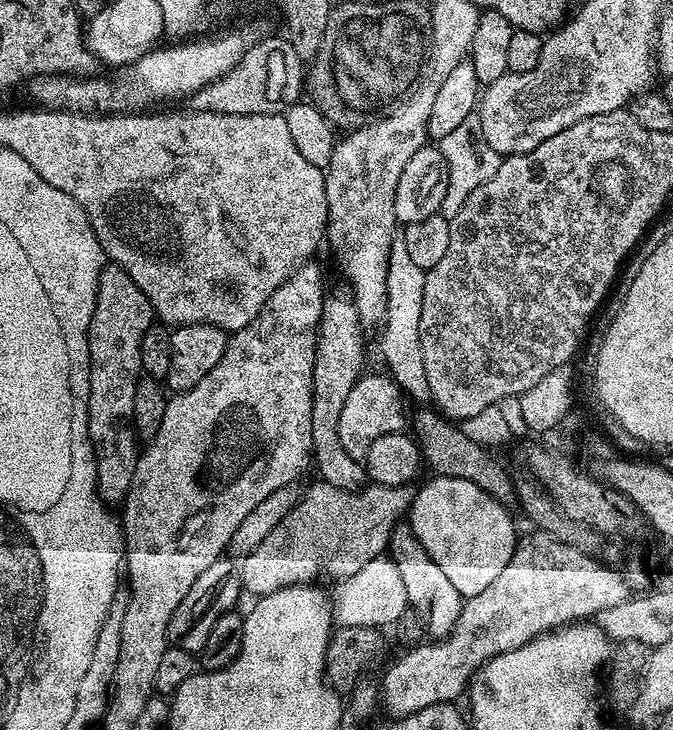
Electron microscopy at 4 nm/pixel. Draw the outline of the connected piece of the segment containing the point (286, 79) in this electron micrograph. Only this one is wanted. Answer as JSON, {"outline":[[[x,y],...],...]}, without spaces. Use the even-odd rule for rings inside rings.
{"outline":[[[265,35],[222,78],[202,86],[202,90],[193,92],[190,97],[190,108],[194,112],[217,112],[218,114],[283,114],[288,107],[301,99],[306,88],[306,64],[298,58],[297,51],[283,35]]]}

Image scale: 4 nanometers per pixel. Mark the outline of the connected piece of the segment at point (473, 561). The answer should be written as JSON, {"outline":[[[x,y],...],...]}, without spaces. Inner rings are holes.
{"outline":[[[433,475],[416,488],[410,509],[412,533],[422,542],[426,554],[438,562],[454,590],[462,597],[482,594],[514,554],[518,543],[516,524],[509,509],[486,490],[453,476]]]}

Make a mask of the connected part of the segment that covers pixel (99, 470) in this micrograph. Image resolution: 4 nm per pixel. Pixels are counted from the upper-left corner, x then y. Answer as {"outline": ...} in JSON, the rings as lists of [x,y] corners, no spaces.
{"outline":[[[105,263],[98,280],[96,305],[88,331],[90,354],[90,395],[88,396],[88,437],[96,453],[96,491],[109,505],[119,505],[131,489],[138,437],[132,427],[134,390],[142,378],[140,347],[146,330],[154,322],[152,303],[138,290],[134,278],[122,266]]]}

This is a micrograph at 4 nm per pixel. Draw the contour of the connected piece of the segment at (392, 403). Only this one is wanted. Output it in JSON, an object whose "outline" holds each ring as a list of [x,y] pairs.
{"outline":[[[361,375],[350,390],[345,406],[342,407],[341,417],[338,419],[338,438],[341,439],[346,454],[350,454],[350,458],[363,461],[365,454],[370,450],[370,442],[374,442],[374,438],[382,438],[382,434],[405,431],[405,393],[391,375],[383,375]]]}

